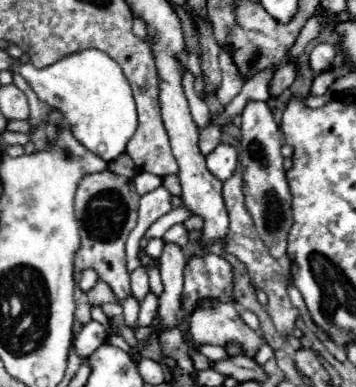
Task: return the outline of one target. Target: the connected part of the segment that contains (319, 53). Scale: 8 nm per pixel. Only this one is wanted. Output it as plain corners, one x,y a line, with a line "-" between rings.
328,42
316,44
316,48
310,54
310,66
312,66
312,70
314,72
328,70
328,66
332,66
332,62
334,62
334,56
336,56
336,50
334,50
332,44
328,44

